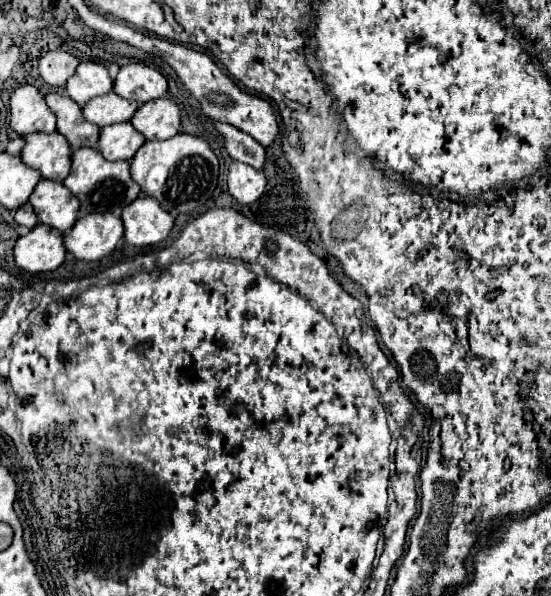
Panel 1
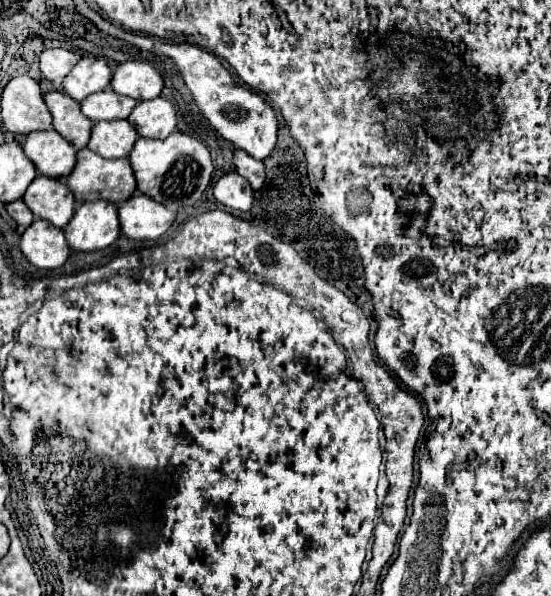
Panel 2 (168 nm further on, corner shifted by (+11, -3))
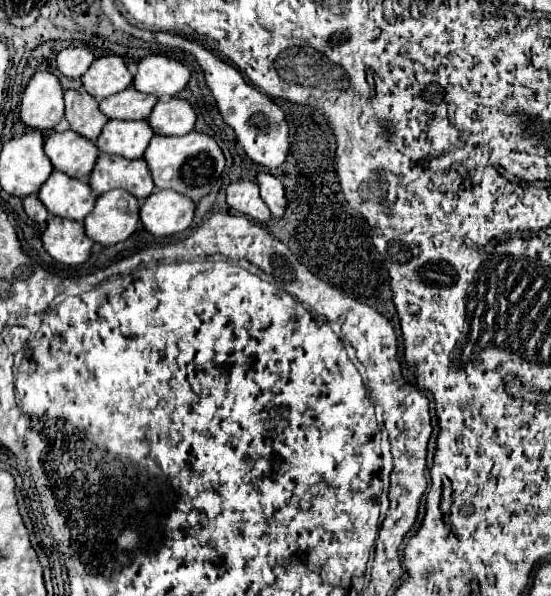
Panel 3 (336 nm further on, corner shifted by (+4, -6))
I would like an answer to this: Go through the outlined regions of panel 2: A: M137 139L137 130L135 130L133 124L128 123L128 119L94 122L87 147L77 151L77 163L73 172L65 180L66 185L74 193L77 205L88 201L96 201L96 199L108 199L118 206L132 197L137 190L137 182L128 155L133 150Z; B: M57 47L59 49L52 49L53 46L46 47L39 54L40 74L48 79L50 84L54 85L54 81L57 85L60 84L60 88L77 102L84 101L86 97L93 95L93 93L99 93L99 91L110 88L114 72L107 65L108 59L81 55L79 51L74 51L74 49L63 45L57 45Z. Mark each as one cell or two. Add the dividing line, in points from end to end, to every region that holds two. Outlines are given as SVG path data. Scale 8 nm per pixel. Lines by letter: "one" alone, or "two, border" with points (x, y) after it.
A: two, border (86, 147), (106, 158), (127, 158)
B: two, border (82, 55), (72, 69), (60, 83)

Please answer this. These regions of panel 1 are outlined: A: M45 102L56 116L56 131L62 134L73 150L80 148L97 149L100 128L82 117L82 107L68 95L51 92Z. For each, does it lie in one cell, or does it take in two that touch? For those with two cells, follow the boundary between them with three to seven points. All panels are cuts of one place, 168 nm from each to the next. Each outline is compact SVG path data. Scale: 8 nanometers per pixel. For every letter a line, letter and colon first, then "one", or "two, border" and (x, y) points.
A: one

